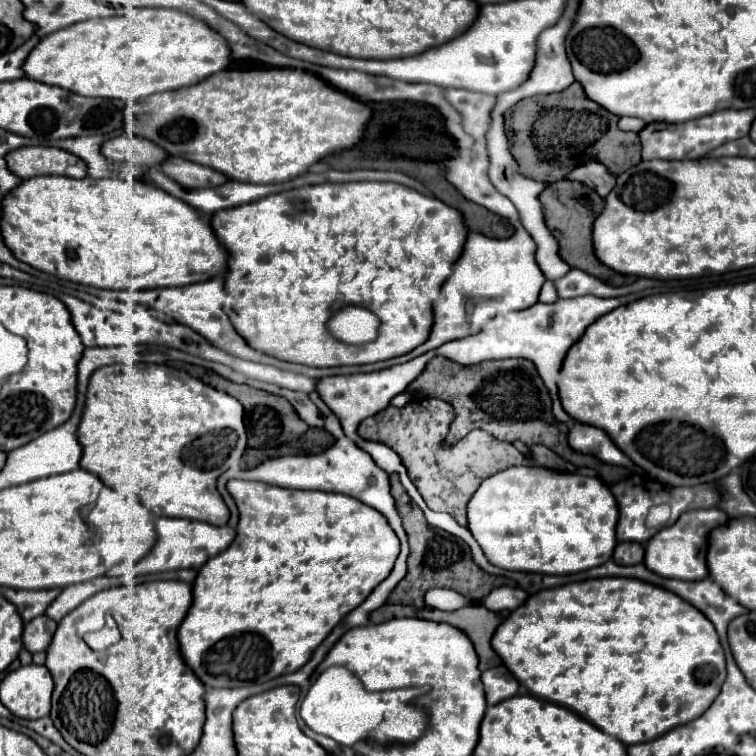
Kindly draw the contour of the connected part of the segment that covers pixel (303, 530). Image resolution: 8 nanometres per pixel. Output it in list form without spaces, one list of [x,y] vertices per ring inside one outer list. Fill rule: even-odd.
[[[232,479],[226,485],[228,493],[232,495],[232,499],[236,501],[240,519],[238,519],[238,527],[236,527],[236,539],[232,541],[232,545],[212,557],[212,561],[206,561],[194,583],[192,583],[192,591],[194,591],[194,601],[192,607],[188,611],[188,615],[184,617],[182,625],[178,627],[178,643],[180,643],[180,655],[186,661],[188,667],[192,667],[192,671],[196,673],[196,677],[206,685],[206,687],[214,687],[214,689],[222,689],[222,687],[244,687],[250,683],[264,683],[270,679],[276,679],[280,675],[286,673],[294,673],[298,671],[302,665],[308,663],[308,659],[312,657],[314,649],[326,639],[326,635],[352,611],[356,609],[370,593],[372,589],[384,581],[388,577],[388,573],[392,571],[392,565],[400,553],[400,543],[398,537],[394,535],[394,531],[390,529],[388,521],[384,517],[380,517],[380,513],[360,501],[356,501],[354,497],[346,497],[340,493],[324,493],[324,491],[296,491],[296,489],[280,489],[280,487],[272,487],[266,483],[258,483],[258,481],[240,481],[240,479]]]

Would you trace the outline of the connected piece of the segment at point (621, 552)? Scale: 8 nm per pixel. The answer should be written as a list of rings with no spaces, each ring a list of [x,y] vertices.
[[[618,543],[612,561],[618,565],[638,565],[644,559],[644,547],[640,543]]]

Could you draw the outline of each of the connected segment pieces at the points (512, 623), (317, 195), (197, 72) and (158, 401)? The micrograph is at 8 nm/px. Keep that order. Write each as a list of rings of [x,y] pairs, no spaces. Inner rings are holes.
[[[624,577],[568,583],[528,597],[524,605],[498,625],[492,637],[492,649],[508,669],[500,665],[482,673],[488,705],[514,697],[520,681],[530,695],[572,709],[624,745],[652,741],[668,733],[668,729],[700,717],[712,705],[726,679],[724,651],[710,621],[674,593]]]
[[[358,181],[358,183],[320,183],[320,185],[306,185],[298,187],[292,191],[282,191],[274,193],[270,197],[262,197],[260,201],[252,201],[248,205],[240,205],[236,209],[222,209],[220,213],[212,215],[212,229],[216,229],[216,237],[220,237],[220,243],[224,249],[228,249],[228,273],[224,275],[224,313],[232,321],[234,329],[248,339],[248,345],[260,353],[268,353],[270,357],[290,361],[290,363],[300,363],[308,367],[340,367],[340,365],[364,365],[364,363],[376,363],[376,361],[386,361],[392,357],[400,357],[420,343],[424,343],[430,335],[432,327],[432,309],[426,305],[426,297],[430,295],[432,289],[440,287],[446,277],[450,275],[450,269],[454,261],[460,257],[462,247],[466,243],[466,225],[462,221],[462,215],[448,207],[446,203],[422,195],[410,187],[398,185],[398,183],[378,183],[378,181]],[[348,305],[358,305],[366,307],[380,319],[378,327],[378,337],[372,343],[364,345],[346,345],[340,343],[330,331],[328,331],[328,321],[334,315],[334,311],[348,307]]]
[[[146,7],[146,9],[136,9],[132,15],[80,21],[76,25],[64,27],[56,33],[42,37],[40,43],[26,57],[22,71],[26,79],[62,87],[82,97],[138,101],[154,93],[194,85],[206,79],[208,75],[226,69],[228,65],[230,65],[228,43],[218,33],[214,33],[208,25],[204,25],[200,19],[194,19],[176,9]]]
[[[136,363],[136,365],[108,365],[108,367],[100,367],[96,369],[96,373],[92,373],[90,383],[88,383],[88,393],[86,393],[86,405],[84,405],[84,413],[78,425],[78,439],[82,445],[82,459],[80,459],[80,467],[84,471],[94,473],[96,477],[100,477],[100,481],[104,485],[108,485],[114,491],[120,491],[126,497],[138,497],[142,501],[142,505],[152,513],[152,521],[154,524],[155,517],[184,517],[184,519],[194,519],[194,521],[208,521],[210,525],[224,525],[230,517],[228,507],[224,505],[220,493],[216,491],[216,479],[220,473],[224,473],[232,463],[238,463],[244,449],[246,449],[246,431],[244,431],[244,421],[242,421],[242,405],[222,393],[216,391],[208,385],[204,385],[202,381],[190,377],[184,371],[172,369],[168,365],[156,365],[156,363]]]

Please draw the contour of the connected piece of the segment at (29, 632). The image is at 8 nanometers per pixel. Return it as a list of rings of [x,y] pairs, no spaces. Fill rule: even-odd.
[[[40,615],[32,621],[28,621],[24,625],[22,631],[22,643],[30,653],[38,653],[38,651],[46,651],[46,647],[50,645],[54,631],[56,631],[56,621],[52,621],[46,615]]]

